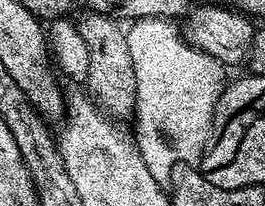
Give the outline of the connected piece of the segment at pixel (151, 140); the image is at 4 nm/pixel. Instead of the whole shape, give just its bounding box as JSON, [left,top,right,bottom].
[127,19,227,185]

